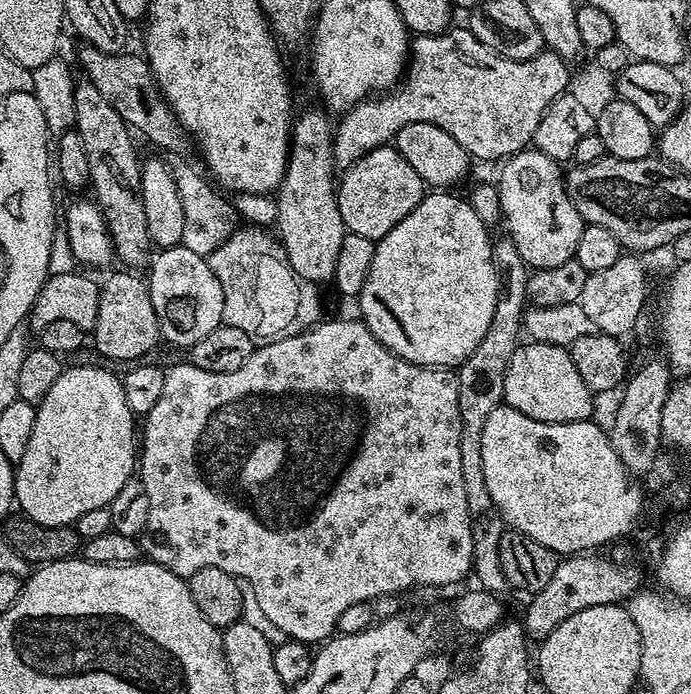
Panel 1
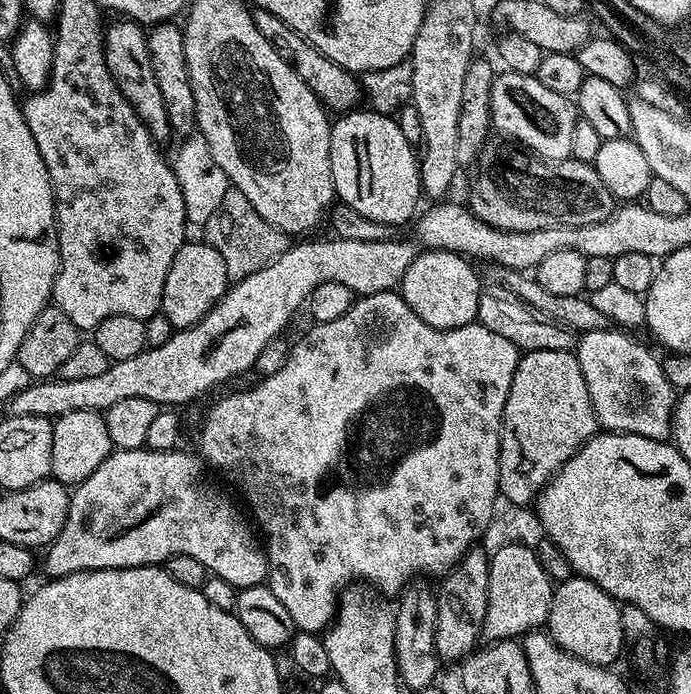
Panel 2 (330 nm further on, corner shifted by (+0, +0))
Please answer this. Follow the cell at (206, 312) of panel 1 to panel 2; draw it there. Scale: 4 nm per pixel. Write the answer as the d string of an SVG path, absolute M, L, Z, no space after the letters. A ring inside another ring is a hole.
M186 242L180 247L178 254L174 254L174 262L170 262L166 286L162 286L160 312L176 330L194 326L222 299L230 287L226 262L222 262L222 254L218 254L218 250L214 250L207 242L199 243Z

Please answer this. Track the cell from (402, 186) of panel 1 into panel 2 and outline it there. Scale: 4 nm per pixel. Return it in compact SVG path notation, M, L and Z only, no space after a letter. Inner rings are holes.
M349 110L332 124L330 170L339 203L354 206L358 214L366 214L374 222L399 226L408 219L411 221L421 207L417 149L406 140L391 115L375 110L360 111Z

